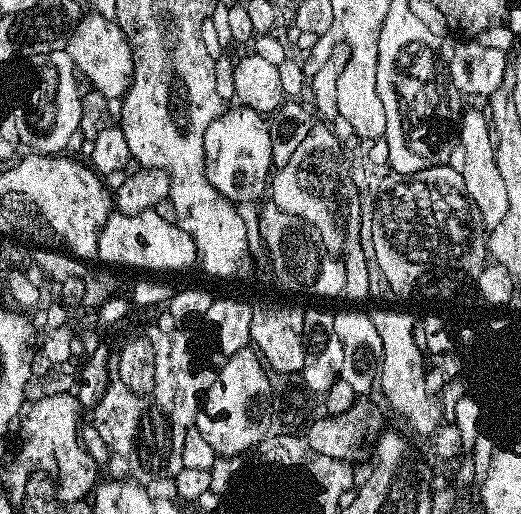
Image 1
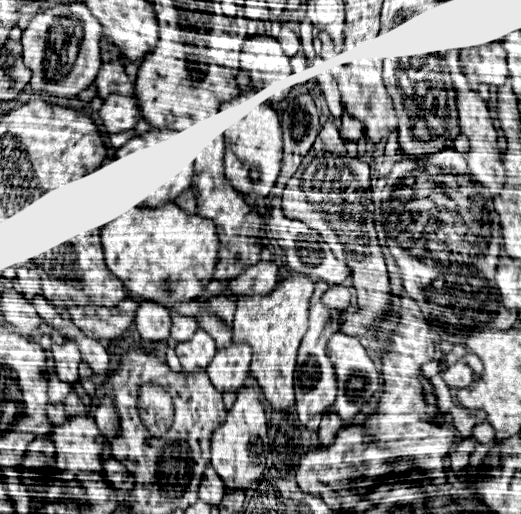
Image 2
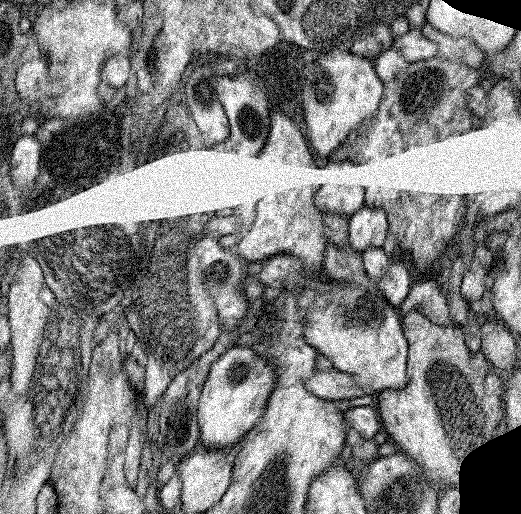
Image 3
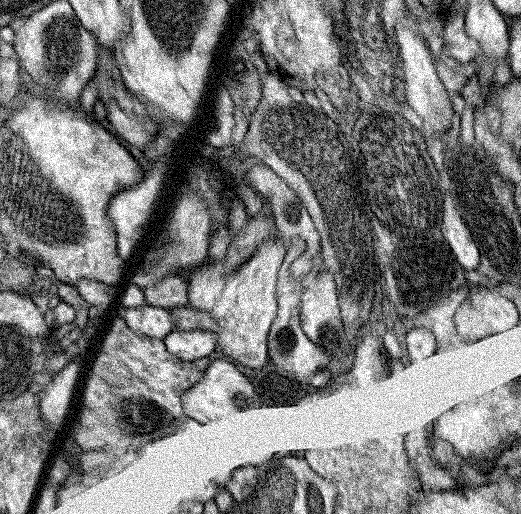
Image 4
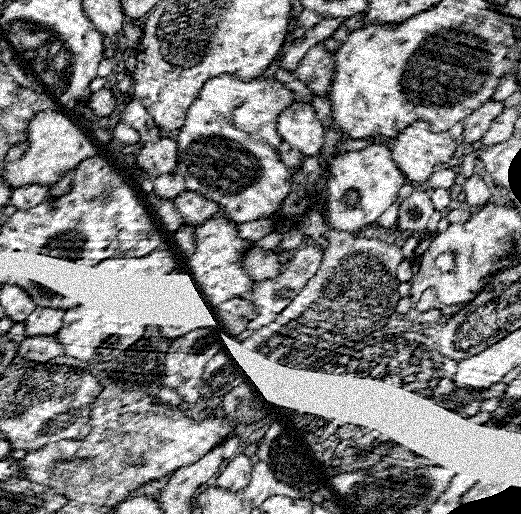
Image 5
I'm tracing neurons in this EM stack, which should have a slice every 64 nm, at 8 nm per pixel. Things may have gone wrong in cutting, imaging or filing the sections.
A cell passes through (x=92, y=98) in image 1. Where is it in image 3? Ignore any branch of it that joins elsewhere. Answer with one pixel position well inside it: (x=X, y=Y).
(x=364, y=449)

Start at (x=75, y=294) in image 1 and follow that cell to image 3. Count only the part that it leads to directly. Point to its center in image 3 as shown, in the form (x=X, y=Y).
(x=427, y=295)

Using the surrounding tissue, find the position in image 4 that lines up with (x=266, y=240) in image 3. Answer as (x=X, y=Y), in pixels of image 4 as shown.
(x=256, y=274)

